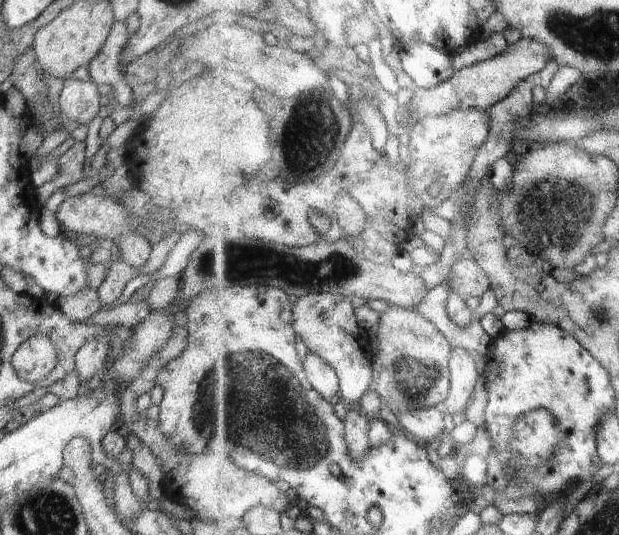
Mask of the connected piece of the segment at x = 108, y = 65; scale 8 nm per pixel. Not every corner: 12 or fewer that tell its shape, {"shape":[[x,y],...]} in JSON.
{"shape":[[116,20],[87,65],[92,82],[122,81],[121,52],[129,40],[126,21]]}

